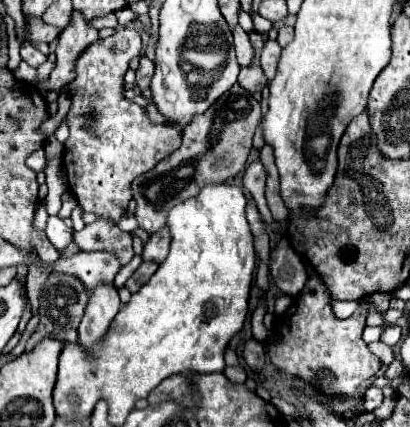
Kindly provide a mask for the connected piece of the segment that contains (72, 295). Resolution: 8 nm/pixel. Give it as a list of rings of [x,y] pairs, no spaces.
[[[49,273],[41,291],[43,291],[43,297],[39,295],[39,325],[27,341],[27,349],[33,349],[43,337],[55,337],[67,343],[75,343],[77,327],[81,323],[85,305],[89,301],[89,293],[85,293],[85,285],[81,285],[77,277],[69,277],[65,273]]]

